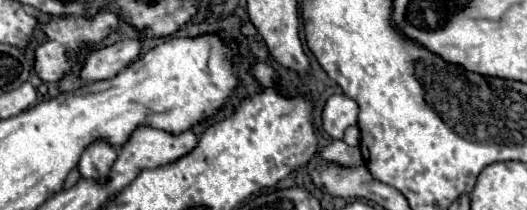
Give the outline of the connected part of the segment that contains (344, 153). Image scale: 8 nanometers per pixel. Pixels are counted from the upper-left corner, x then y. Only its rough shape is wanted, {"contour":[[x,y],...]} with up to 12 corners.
{"contour":[[332,141],[320,151],[322,161],[360,167],[360,149]]}

